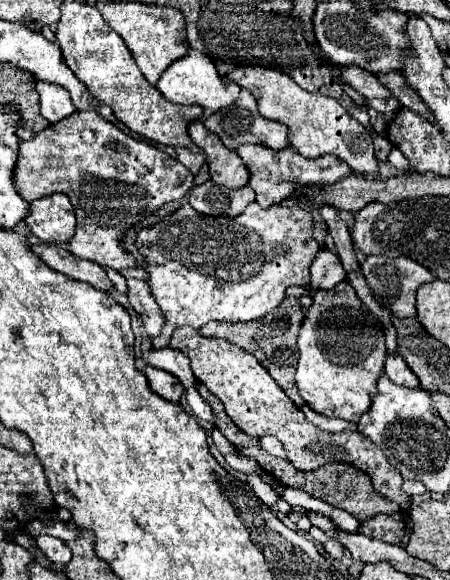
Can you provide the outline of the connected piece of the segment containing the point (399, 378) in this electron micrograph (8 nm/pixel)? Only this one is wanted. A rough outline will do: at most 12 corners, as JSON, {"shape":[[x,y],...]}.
{"shape":[[398,354],[386,356],[384,374],[398,386],[418,388],[416,374]]}

